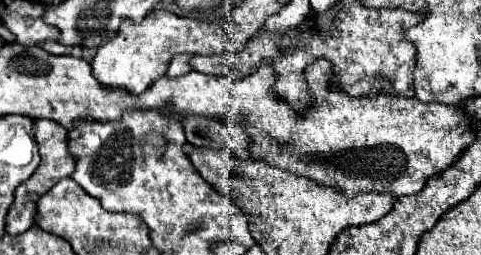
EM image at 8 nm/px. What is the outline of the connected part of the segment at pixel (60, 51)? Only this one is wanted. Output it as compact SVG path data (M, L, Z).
M48 40L41 44L42 48L48 51L50 54L54 55L64 55L64 54L71 54L76 47L66 47L65 45L60 45L56 41Z

